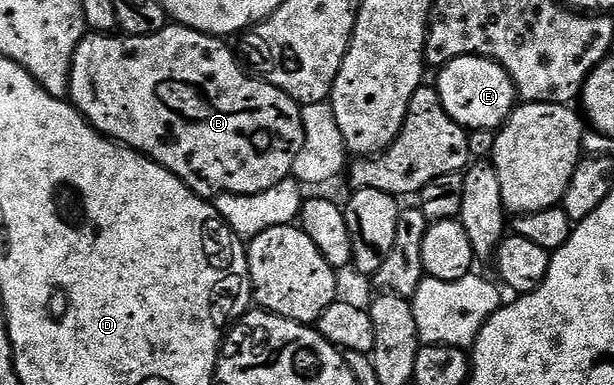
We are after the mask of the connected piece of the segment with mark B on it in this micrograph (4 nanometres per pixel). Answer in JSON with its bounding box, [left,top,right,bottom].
[69,24,305,200]

